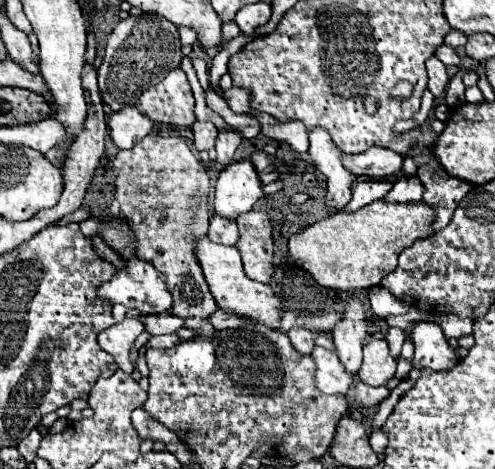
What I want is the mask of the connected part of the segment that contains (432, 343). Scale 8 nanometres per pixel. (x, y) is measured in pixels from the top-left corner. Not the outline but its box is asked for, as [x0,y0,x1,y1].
[407,321,457,371]

